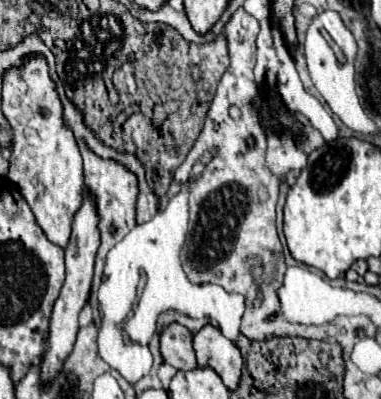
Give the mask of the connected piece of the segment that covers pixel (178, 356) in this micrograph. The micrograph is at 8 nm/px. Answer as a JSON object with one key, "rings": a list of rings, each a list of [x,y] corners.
{"rings":[[[171,324],[161,334],[163,360],[183,372],[197,368],[197,360],[195,360],[195,352],[193,352],[191,342],[193,342],[193,334],[185,326]]]}

